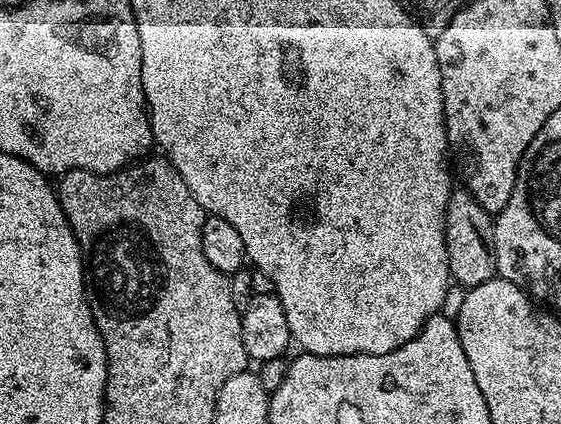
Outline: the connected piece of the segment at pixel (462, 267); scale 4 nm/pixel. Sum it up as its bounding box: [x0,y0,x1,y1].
[445,186,497,290]

